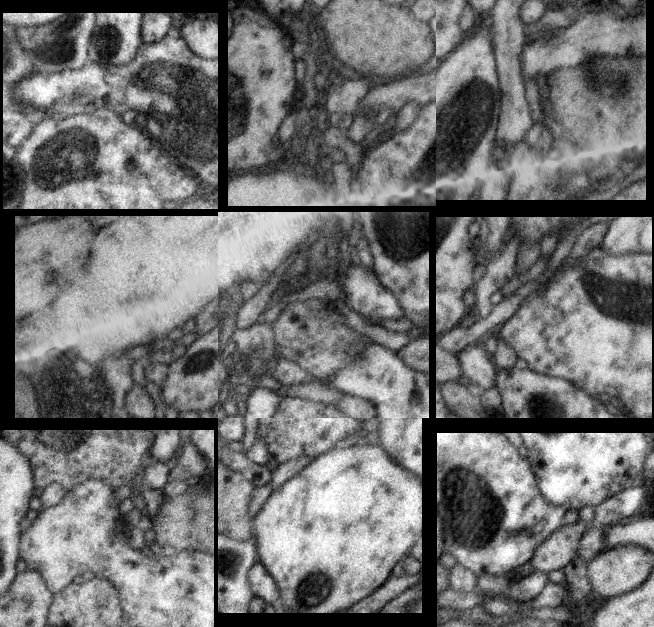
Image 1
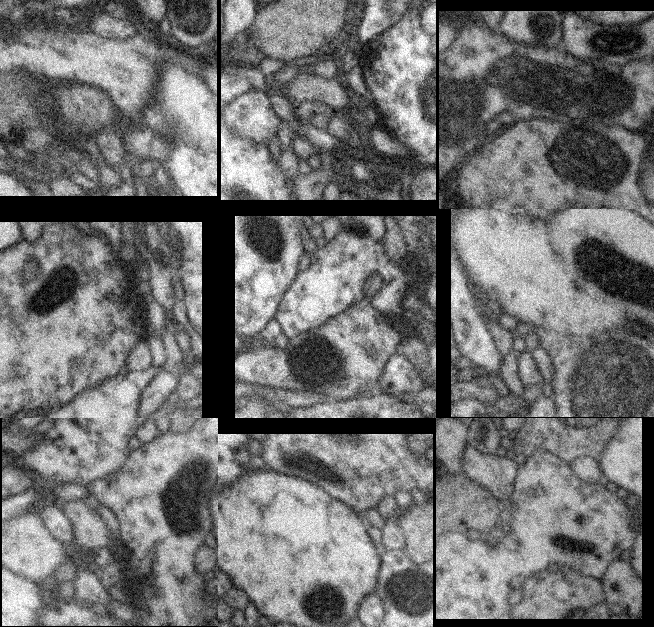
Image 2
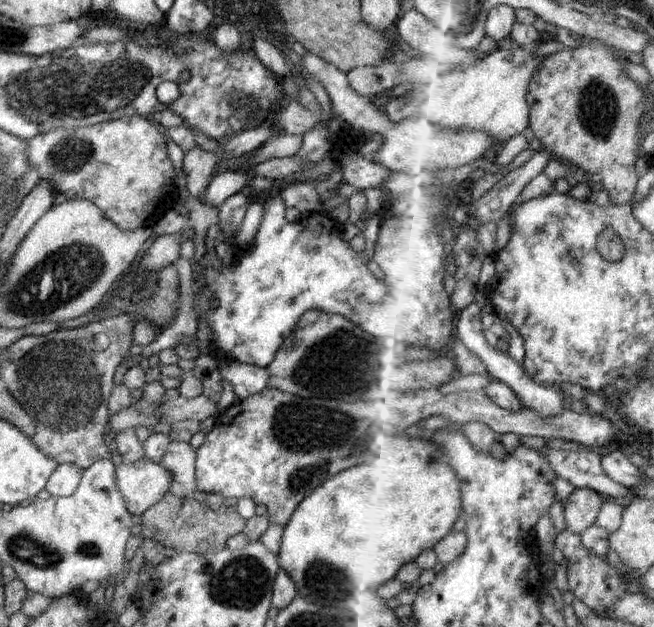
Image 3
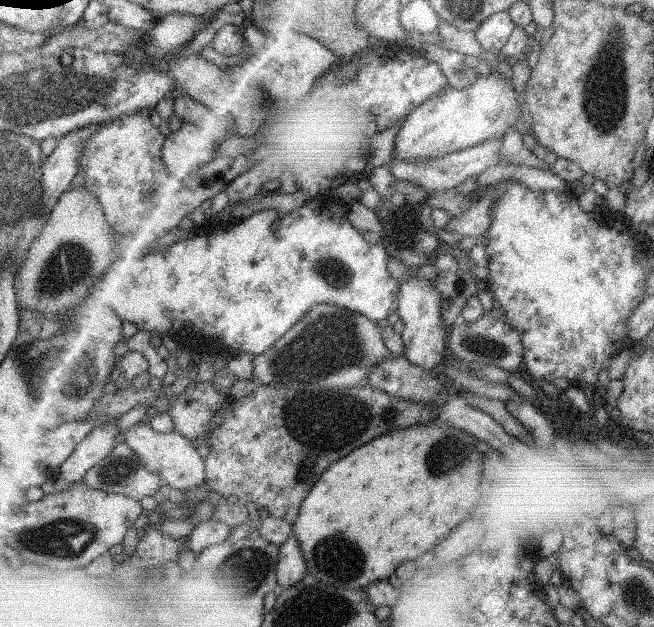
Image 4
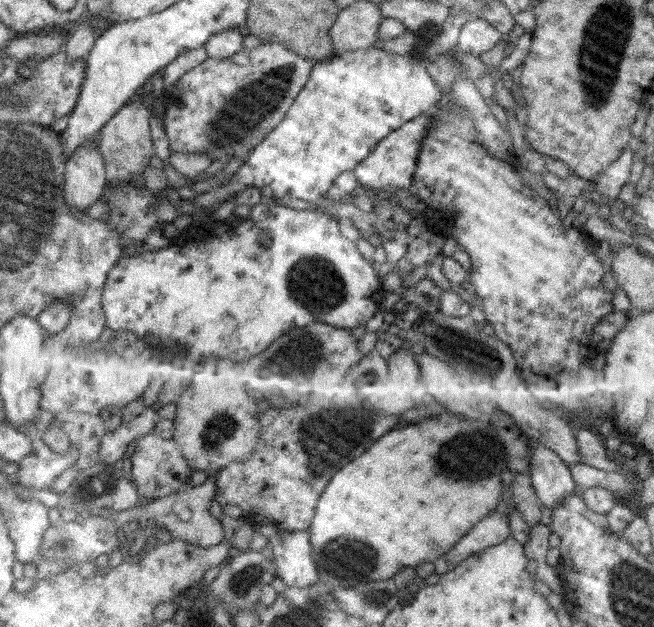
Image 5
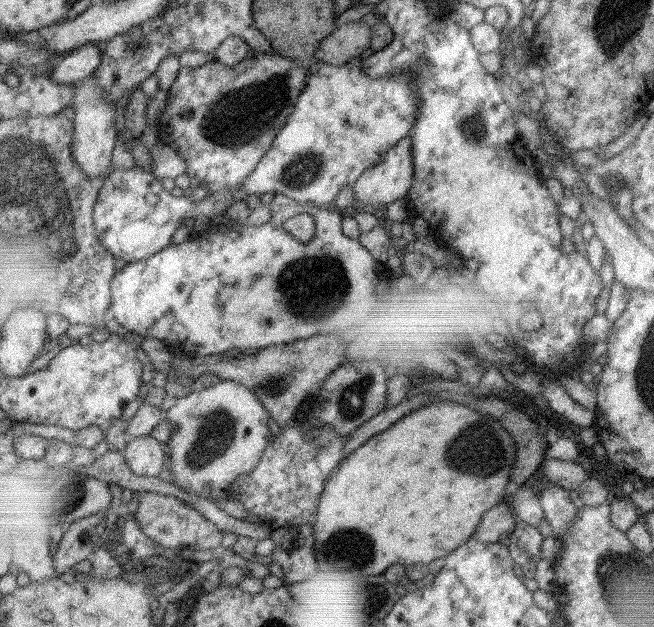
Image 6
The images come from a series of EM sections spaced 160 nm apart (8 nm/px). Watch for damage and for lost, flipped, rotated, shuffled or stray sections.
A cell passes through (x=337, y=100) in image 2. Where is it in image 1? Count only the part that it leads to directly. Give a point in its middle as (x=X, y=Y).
(x=425, y=88)

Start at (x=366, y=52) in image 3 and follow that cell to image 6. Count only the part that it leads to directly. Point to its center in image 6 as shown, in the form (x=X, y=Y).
(x=293, y=16)

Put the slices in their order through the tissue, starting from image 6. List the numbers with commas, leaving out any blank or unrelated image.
6, 5, 4, 3, 2, 1

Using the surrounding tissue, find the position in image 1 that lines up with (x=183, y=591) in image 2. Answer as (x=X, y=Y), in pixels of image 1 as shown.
(x=480, y=604)

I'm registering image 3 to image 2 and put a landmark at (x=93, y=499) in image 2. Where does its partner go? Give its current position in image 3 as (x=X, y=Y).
(x=562, y=493)

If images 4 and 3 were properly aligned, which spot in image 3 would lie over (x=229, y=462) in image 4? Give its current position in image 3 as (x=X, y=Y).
(x=224, y=476)

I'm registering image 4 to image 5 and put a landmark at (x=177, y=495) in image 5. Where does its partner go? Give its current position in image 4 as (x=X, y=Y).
(x=173, y=488)

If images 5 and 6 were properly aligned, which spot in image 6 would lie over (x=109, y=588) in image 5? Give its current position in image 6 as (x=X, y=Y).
(x=101, y=588)

